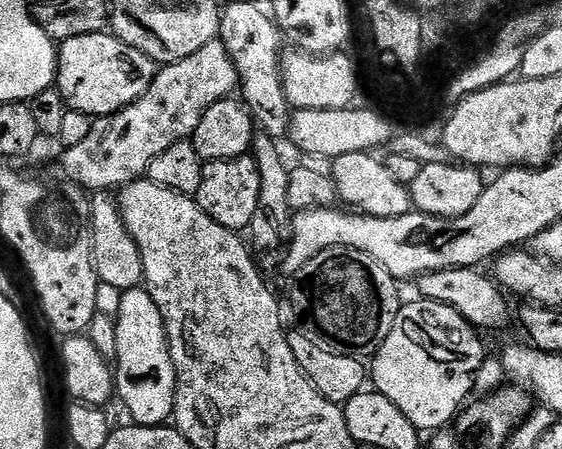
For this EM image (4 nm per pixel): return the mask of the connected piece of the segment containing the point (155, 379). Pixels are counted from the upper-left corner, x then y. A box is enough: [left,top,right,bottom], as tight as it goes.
[113,288,176,425]

